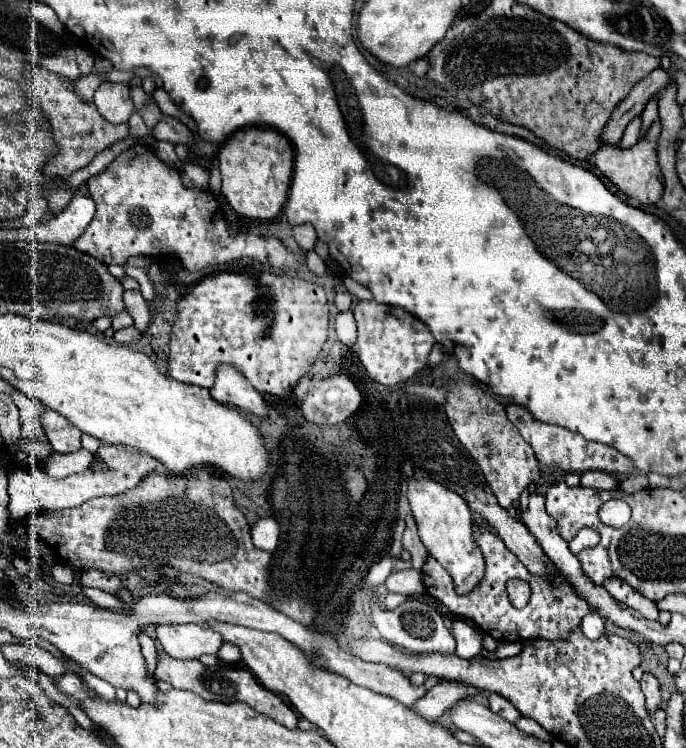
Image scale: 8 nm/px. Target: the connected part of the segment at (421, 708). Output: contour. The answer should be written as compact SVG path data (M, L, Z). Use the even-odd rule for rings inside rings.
M447 681L447 683L435 685L421 699L417 699L413 705L413 711L427 721L437 721L455 701L473 697L477 693L479 693L479 689L473 685L461 685L461 683Z

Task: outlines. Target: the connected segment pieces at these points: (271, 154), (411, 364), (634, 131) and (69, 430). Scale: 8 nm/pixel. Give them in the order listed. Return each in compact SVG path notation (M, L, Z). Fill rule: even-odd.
M239 129L219 151L223 195L243 217L273 219L287 201L294 166L294 151L287 137L273 129Z
M357 301L353 305L353 313L357 321L355 351L373 381L393 387L411 379L425 367L435 337L419 317L407 313L401 307L381 305L377 301Z
M635 117L635 119L631 119L631 123L627 125L627 129L625 129L623 139L619 141L619 145L621 145L621 147L631 147L631 145L635 145L637 139L639 139L639 131L641 131L641 117Z
M45 407L43 415L41 415L41 423L43 423L45 435L49 437L51 447L57 453L73 453L73 451L81 449L79 429L75 425L71 425L69 419L65 419L63 415Z

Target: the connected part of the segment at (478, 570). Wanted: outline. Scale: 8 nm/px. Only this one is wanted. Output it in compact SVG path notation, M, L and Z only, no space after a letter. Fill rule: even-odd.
M411 479L409 481L409 503L413 517L417 521L419 537L427 547L429 555L441 563L441 567L451 575L457 595L467 595L485 577L485 559L479 545L473 539L473 515L465 499L431 479Z

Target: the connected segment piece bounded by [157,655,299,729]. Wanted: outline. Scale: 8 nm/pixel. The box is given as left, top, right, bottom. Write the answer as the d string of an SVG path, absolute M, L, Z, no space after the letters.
M169 655L159 657L159 665L157 665L157 679L161 681L169 681L175 689L185 689L185 691L193 691L199 697L203 697L205 701L219 701L219 703L235 703L235 701L245 701L247 705L251 705L253 709L257 709L259 713L265 713L269 717L273 717L275 721L281 721L285 727L289 729L297 729L299 717L297 713L283 703L283 699L279 695L275 695L273 691L265 689L261 685L261 681L247 669L247 667L233 667L233 665L215 665L211 669L205 669L199 661L177 661Z

